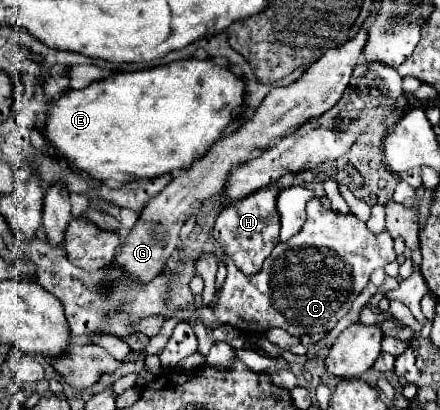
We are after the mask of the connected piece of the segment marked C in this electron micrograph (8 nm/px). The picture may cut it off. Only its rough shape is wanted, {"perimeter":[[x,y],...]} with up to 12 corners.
{"perimeter":[[308,202],[258,274],[225,257],[212,312],[242,334],[326,336],[392,236]]}

